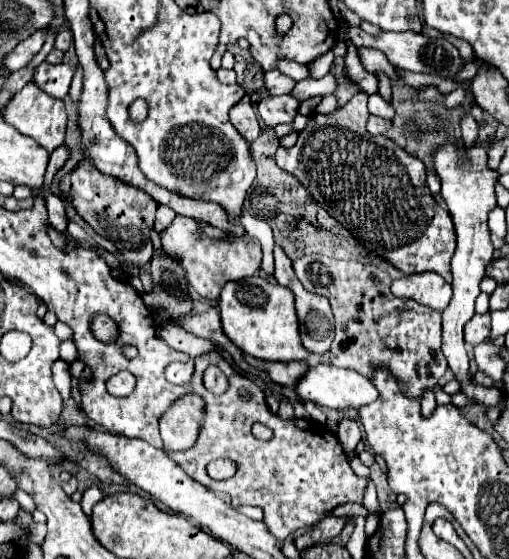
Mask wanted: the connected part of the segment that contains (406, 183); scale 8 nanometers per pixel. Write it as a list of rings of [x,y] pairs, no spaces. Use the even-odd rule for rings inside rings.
[[[358,92],[346,106],[340,108],[340,112],[314,114],[306,126],[306,130],[312,132],[312,140],[298,140],[292,148],[278,148],[276,162],[282,170],[294,174],[314,196],[314,200],[318,200],[328,214],[344,224],[344,228],[348,228],[360,240],[360,244],[378,256],[384,256],[402,274],[430,270],[450,282],[452,274],[448,264],[456,248],[452,218],[446,210],[438,208],[430,196],[424,164],[418,158],[406,154],[392,140],[374,136],[366,130],[366,120],[370,116],[366,102],[368,94]]]

